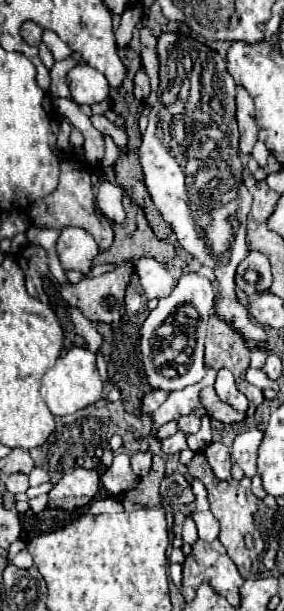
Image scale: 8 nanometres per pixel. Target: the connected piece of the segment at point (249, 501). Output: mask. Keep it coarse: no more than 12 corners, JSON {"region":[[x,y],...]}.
{"region":[[202,452],[188,474],[206,486],[228,556],[244,580],[264,552],[250,478],[218,480]]}

